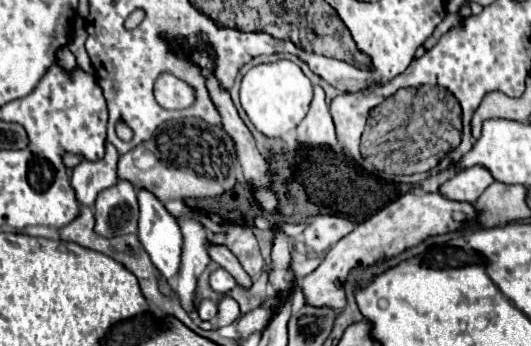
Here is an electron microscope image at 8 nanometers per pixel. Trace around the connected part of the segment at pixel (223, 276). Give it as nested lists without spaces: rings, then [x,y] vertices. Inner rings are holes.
[[[216,268],[212,274],[210,274],[210,288],[218,294],[226,294],[230,292],[232,288],[236,288],[236,280],[224,270],[224,268]]]

